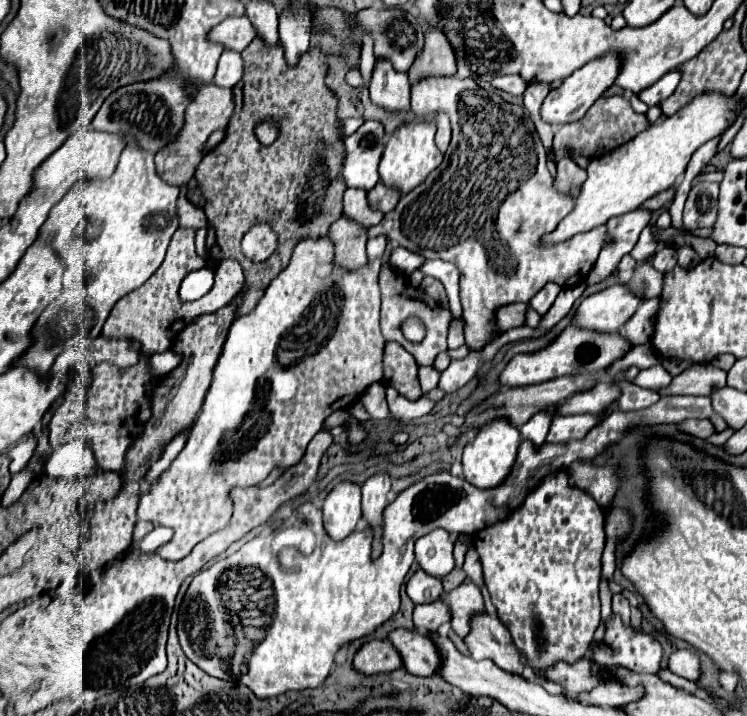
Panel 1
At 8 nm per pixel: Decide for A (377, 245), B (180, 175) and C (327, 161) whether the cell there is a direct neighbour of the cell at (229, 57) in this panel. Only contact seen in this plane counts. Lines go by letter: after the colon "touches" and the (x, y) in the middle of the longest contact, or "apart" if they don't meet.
A: apart
B: touches (220, 87)
C: touches (242, 70)

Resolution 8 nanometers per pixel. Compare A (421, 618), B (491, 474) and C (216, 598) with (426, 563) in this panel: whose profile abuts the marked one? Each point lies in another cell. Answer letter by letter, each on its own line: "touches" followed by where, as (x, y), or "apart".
A: apart
B: apart
C: touches (428, 533)

